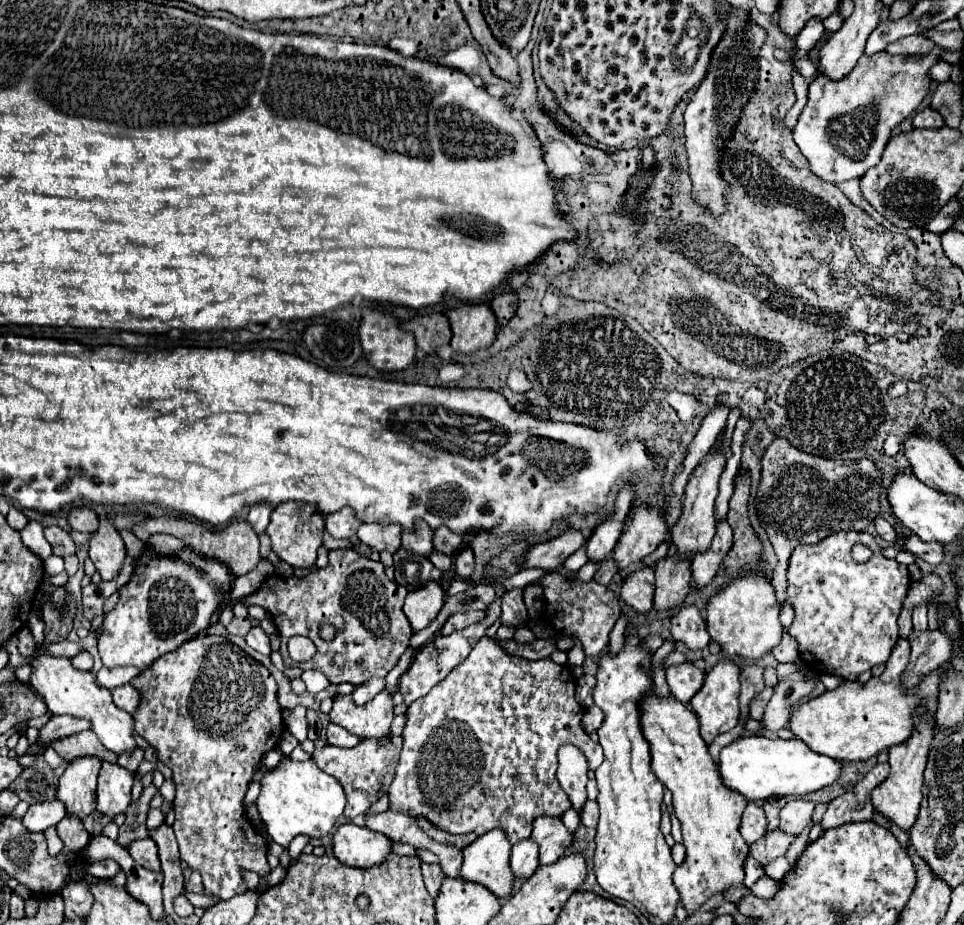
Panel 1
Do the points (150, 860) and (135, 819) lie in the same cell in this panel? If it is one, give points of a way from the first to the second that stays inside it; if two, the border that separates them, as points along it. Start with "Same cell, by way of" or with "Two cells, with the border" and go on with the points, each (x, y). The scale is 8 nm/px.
Two cells, with the border (128, 849), (132, 842), (136, 842), (136, 840), (143, 840), (145, 837), (150, 837)

